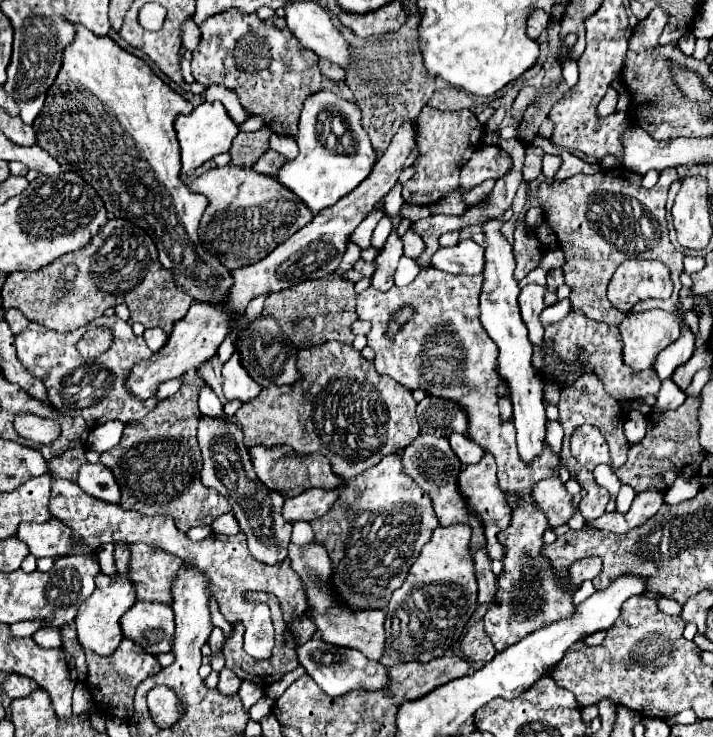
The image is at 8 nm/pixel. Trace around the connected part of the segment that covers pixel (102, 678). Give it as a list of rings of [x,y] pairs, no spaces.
[[[124,639],[118,645],[118,649],[110,655],[110,659],[108,657],[100,657],[100,655],[88,651],[86,653],[86,663],[88,663],[86,687],[88,687],[90,695],[92,695],[92,701],[96,703],[98,711],[102,711],[108,717],[118,717],[118,719],[128,719],[132,715],[132,701],[134,701],[136,687],[146,677],[156,675],[160,671],[160,665],[158,665],[156,657],[150,655],[150,653],[146,653],[142,647],[138,647],[130,639]]]

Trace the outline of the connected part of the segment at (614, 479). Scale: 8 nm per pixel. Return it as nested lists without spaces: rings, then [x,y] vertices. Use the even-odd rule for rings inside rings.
[[[600,464],[594,469],[593,475],[598,485],[606,488],[611,495],[610,501],[608,502],[608,507],[606,507],[606,511],[615,511],[616,495],[621,487],[618,477],[608,465],[604,464]]]

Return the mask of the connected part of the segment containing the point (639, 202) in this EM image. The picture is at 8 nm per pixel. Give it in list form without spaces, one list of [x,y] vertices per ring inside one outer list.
[[[616,167],[616,169],[600,171],[596,175],[574,175],[574,177],[564,179],[564,181],[554,181],[554,183],[542,181],[538,185],[534,195],[540,201],[542,215],[548,221],[548,227],[552,229],[552,233],[556,235],[560,249],[564,253],[564,259],[566,259],[566,263],[562,265],[562,273],[564,273],[566,285],[572,289],[572,293],[568,297],[572,309],[582,311],[586,317],[590,317],[594,321],[620,325],[622,319],[626,317],[626,313],[614,309],[610,305],[610,301],[606,299],[606,287],[612,279],[612,271],[626,259],[656,259],[656,261],[662,261],[670,269],[674,293],[668,301],[668,309],[670,309],[670,313],[674,313],[674,305],[678,301],[678,291],[682,287],[680,281],[678,281],[678,275],[682,271],[682,257],[684,255],[668,239],[666,195],[668,195],[668,187],[676,179],[678,179],[676,169],[666,169],[666,171],[660,173],[660,179],[652,189],[644,189],[642,187],[642,175],[628,171],[626,167]]]

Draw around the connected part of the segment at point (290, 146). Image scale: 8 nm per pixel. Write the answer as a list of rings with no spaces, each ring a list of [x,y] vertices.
[[[270,135],[270,149],[276,149],[278,153],[284,153],[284,157],[290,161],[298,155],[298,145],[292,137],[284,137],[284,135]]]

